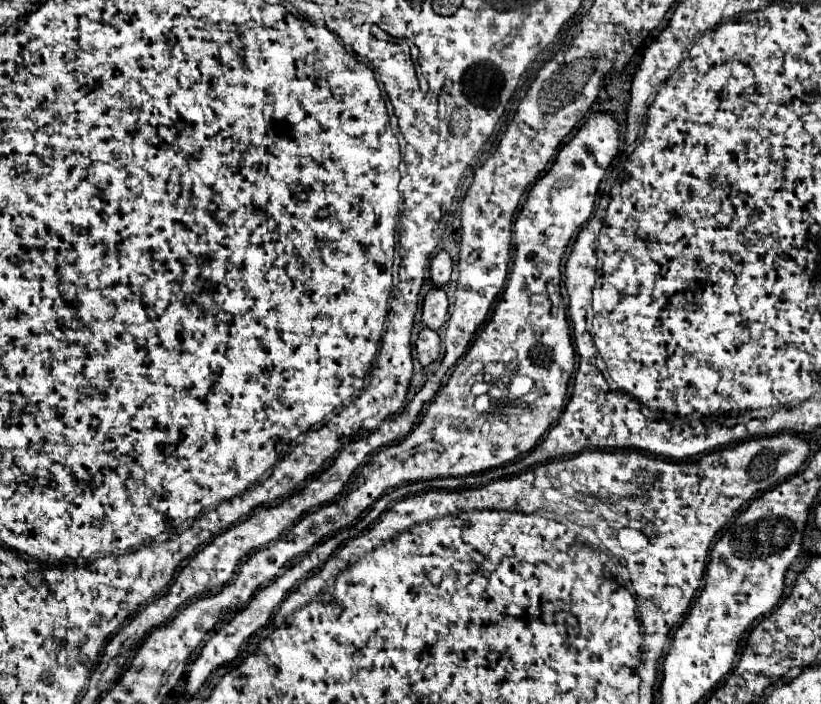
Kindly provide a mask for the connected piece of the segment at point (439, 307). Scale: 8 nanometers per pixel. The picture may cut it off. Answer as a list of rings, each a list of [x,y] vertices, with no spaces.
[[[431,289],[423,301],[423,323],[429,329],[439,331],[447,319],[447,307],[449,307],[449,299],[447,299],[445,291]]]

